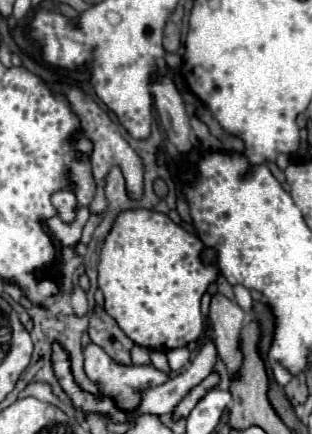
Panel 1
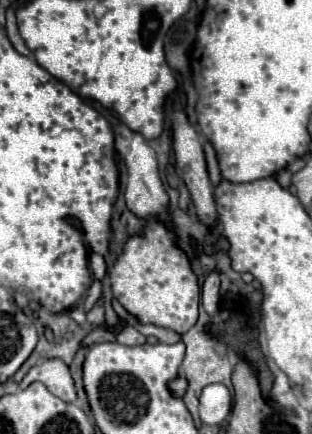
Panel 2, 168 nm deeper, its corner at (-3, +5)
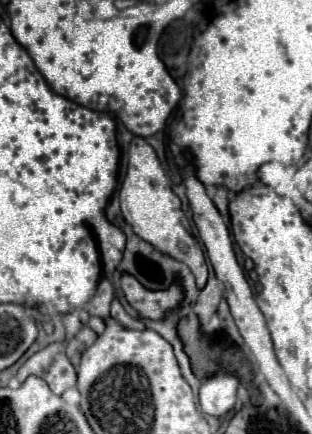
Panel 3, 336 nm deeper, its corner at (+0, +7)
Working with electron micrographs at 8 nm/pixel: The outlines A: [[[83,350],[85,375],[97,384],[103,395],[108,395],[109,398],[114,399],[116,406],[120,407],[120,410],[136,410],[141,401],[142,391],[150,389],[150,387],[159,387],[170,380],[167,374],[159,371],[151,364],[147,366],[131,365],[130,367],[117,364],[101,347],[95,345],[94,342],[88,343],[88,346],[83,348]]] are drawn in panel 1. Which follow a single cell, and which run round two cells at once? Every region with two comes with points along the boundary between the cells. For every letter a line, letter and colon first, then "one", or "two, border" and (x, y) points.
A: one

